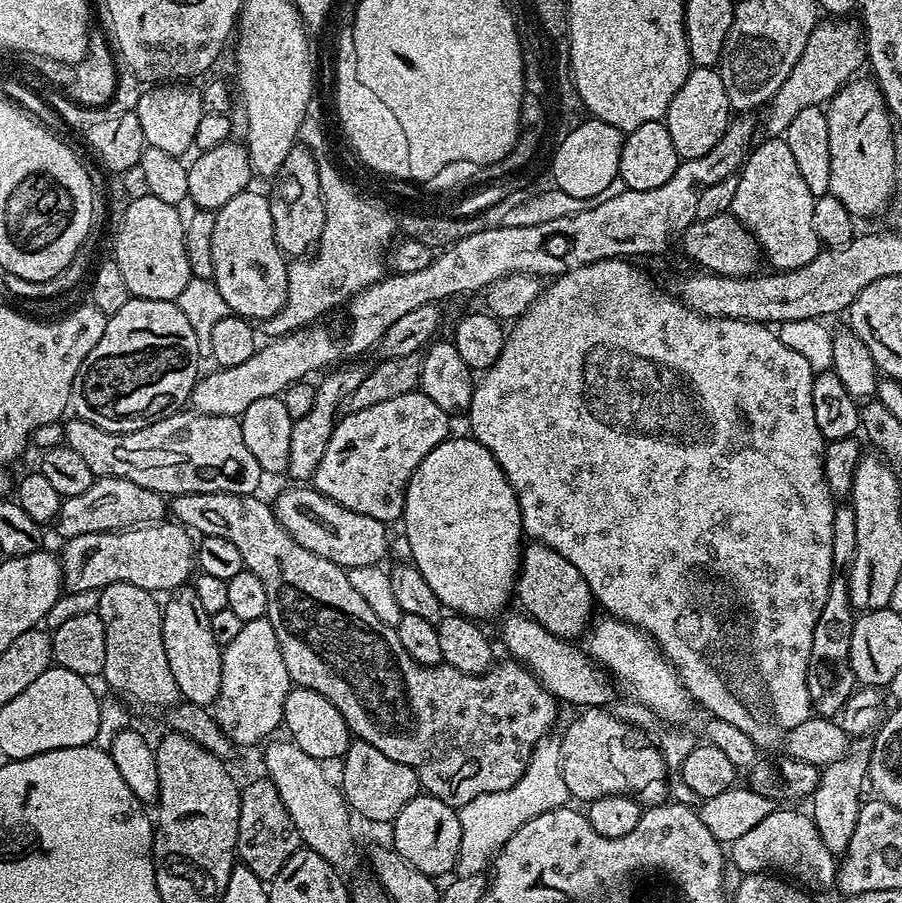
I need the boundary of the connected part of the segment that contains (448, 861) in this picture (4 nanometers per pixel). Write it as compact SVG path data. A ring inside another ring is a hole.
M427 794L415 796L406 806L402 806L402 814L398 814L390 825L392 831L391 847L395 848L410 866L418 866L422 874L433 878L447 877L456 867L458 850L462 842L462 826L459 811L446 802Z

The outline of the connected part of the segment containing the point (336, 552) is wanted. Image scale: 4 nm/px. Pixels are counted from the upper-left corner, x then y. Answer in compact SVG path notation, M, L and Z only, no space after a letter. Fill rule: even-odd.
M292 486L274 500L276 521L298 542L306 546L310 554L318 554L339 568L349 569L354 566L383 565L384 555L388 552L389 525L378 518L346 510L346 506L336 504L325 498L312 486Z

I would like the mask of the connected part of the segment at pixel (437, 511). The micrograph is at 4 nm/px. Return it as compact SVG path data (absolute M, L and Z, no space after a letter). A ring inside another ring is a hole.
M453 435L438 446L434 446L434 450L430 450L430 454L426 454L426 458L422 458L421 464L418 465L418 470L414 470L414 474L406 486L402 525L404 524L404 536L408 539L408 552L412 555L410 557L411 563L422 574L422 578L426 578L426 582L430 585L430 590L434 590L434 594L438 594L441 605L449 613L467 616L469 620L484 622L487 616L497 615L496 617L499 617L509 607L509 605L507 606L508 599L510 601L513 599L516 577L520 574L520 557L522 555L520 539L525 539L526 533L522 526L522 514L518 506L518 498L514 494L502 466L498 466L494 454L490 454L490 450L486 450L486 446L482 446L472 439L471 435L455 436Z

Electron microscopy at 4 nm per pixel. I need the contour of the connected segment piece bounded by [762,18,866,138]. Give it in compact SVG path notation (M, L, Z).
M836 18L825 19L826 22L817 23L816 29L810 34L810 38L806 38L806 47L802 51L802 56L798 58L798 62L794 64L792 72L788 74L788 78L784 80L784 84L779 88L778 92L774 98L768 102L766 106L766 111L764 120L762 116L762 128L764 128L769 137L778 138L787 133L789 125L794 120L795 115L797 115L800 109L806 109L807 106L821 107L824 103L827 103L832 99L832 96L838 91L838 89L843 88L853 76L857 73L855 72L866 60L866 49L864 47L864 33L862 31L861 25L856 24L842 24L846 22L841 22Z

